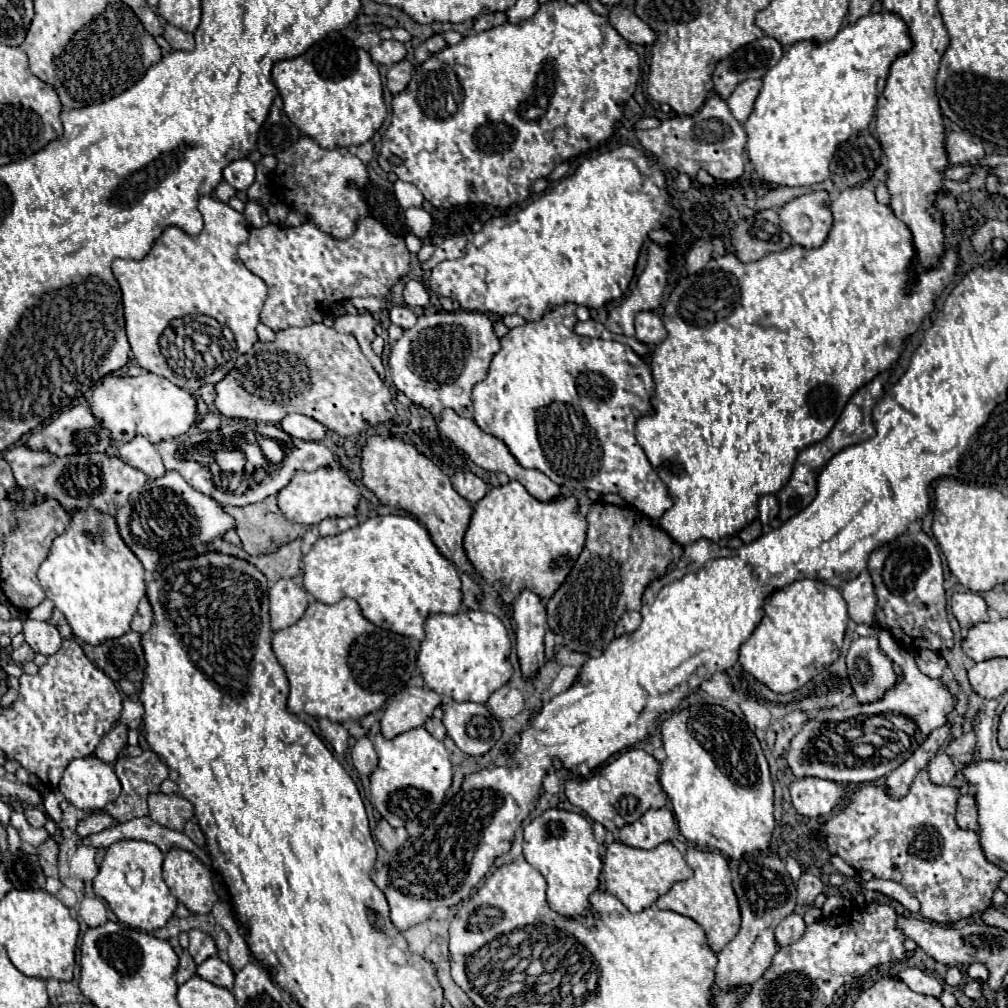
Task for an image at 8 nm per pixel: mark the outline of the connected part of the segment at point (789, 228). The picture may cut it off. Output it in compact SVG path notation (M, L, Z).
M812 191L796 197L778 209L780 227L796 245L820 247L832 225L830 197L826 191Z

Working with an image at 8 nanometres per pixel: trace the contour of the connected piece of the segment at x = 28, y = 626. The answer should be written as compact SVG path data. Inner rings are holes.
M26 619L24 621L24 629L22 635L26 637L26 643L42 655L54 655L60 645L62 645L62 637L58 633L58 629L48 623L48 621L34 621L34 619Z

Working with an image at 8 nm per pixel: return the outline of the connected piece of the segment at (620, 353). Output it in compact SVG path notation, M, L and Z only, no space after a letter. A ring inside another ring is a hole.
M564 303L544 313L540 321L528 321L510 329L500 339L500 351L492 357L486 379L472 389L474 421L484 433L504 441L522 467L542 471L556 485L568 491L592 489L600 495L614 493L644 515L662 519L672 507L672 499L634 437L638 417L652 413L654 385L650 367L628 345L602 339L586 341L576 335L574 325L586 319L590 319L586 307Z

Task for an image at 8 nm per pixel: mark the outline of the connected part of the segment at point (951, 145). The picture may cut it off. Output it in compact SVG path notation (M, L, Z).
M948 133L944 147L950 163L968 163L970 159L984 157L983 141L970 133Z

